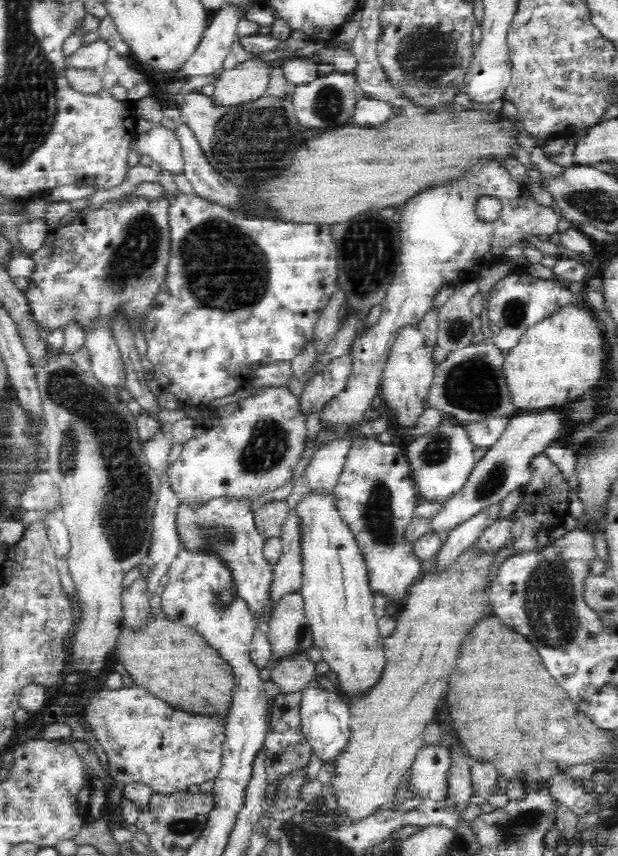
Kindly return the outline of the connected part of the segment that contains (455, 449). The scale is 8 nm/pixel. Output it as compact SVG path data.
M445 418L432 433L408 443L404 454L410 466L418 502L426 500L443 506L448 499L456 498L474 469L476 460L473 447L460 424L452 418Z

